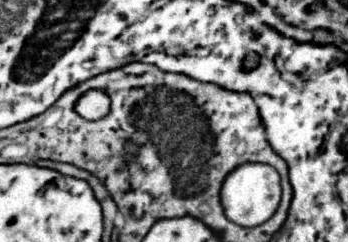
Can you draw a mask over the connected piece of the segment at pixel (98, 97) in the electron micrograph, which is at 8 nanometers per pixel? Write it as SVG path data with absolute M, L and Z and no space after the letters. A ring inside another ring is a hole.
M87 90L79 96L75 104L75 112L85 120L99 120L109 112L109 96L105 90Z

